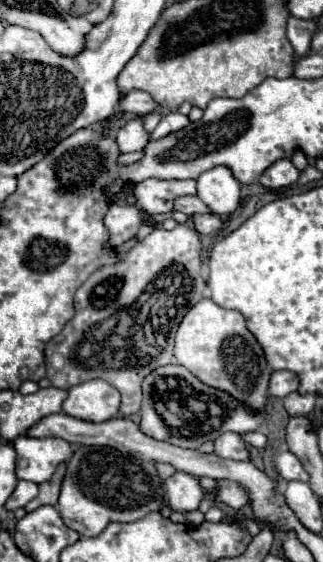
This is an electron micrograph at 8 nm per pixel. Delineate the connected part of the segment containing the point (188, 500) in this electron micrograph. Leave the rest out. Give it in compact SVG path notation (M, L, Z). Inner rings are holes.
M183 471L165 479L165 495L171 511L177 511L177 513L191 513L199 509L199 503L203 499L199 479Z

